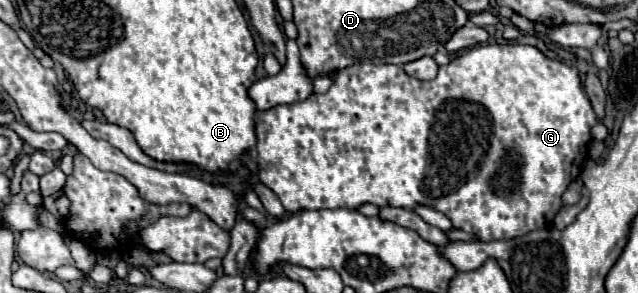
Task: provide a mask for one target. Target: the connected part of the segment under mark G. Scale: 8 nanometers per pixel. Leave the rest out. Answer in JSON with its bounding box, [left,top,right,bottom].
[257,44,597,240]

